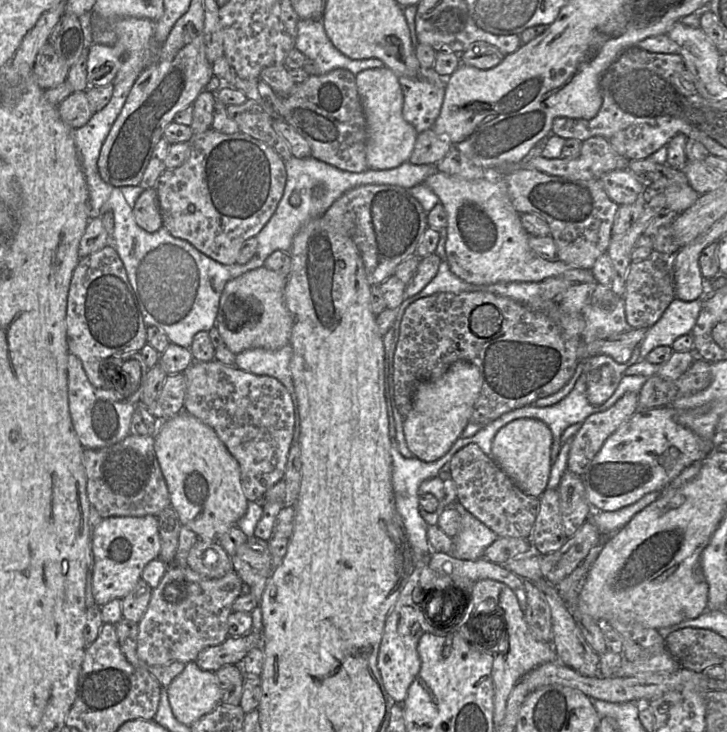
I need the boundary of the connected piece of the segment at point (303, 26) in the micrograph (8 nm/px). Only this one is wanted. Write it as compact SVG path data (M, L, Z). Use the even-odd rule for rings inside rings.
M299 19L295 48L316 63L319 74L342 68L357 75L363 70L384 66L376 58L353 60L342 54L328 38L320 19Z

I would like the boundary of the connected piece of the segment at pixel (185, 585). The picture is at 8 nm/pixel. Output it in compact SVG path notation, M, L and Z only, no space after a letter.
M169 565L159 585L152 590L148 608L138 623L137 656L146 664L161 666L175 661L187 664L196 661L205 648L223 643L228 638L228 617L233 612L235 600L242 594L246 585L233 569L220 579L201 576L188 567Z

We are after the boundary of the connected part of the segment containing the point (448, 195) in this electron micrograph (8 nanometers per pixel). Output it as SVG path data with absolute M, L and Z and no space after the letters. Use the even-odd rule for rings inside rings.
M486 169L483 179L469 181L437 172L422 183L438 196L447 213L445 250L450 270L461 280L476 285L541 283L547 278L561 276L571 267L560 260L542 259L531 250L531 235L523 228L521 214L513 207L501 175L496 169Z

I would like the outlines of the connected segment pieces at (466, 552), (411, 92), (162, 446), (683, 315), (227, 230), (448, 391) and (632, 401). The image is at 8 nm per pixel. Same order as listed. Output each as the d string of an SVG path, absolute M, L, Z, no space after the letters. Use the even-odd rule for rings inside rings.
M456 502L454 508L460 514L460 528L457 535L452 537L453 549L450 555L461 560L483 559L486 548L499 536L467 511L461 503Z
M399 77L403 92L402 115L418 134L432 127L444 101L445 88L424 79Z
M182 411L160 422L160 427L155 434L155 452L168 486L170 506L177 511L182 526L190 528L199 538L218 540L245 515L249 500L241 485L239 463L212 427Z
M704 296L694 301L675 298L657 323L647 329L645 338L640 344L640 358L646 359L657 347L672 347L677 338L692 333L703 302Z
M213 128L208 129L207 131L200 133L200 134L193 134L192 139L190 140L190 142L178 142L178 143L189 143L189 154L187 156L187 159L184 161L184 163L182 165L180 165L179 167L173 168L173 169L166 169L158 178L158 180L156 181L156 185L155 185L155 189L158 195L158 204L159 204L159 208L160 208L160 213L162 216L162 220L163 220L163 226L170 232L170 234L174 237L183 239L188 241L189 243L191 243L196 249L198 249L200 252L202 252L203 254L207 255L208 257L212 258L213 260L223 264L223 265L232 265L235 264L237 261L237 257L239 255L239 252L241 250L241 247L243 245L243 243L252 237L255 237L256 235L258 235L258 233L263 229L263 227L267 224L267 222L270 220L270 218L272 217L272 215L274 214L282 196L284 193L284 188L286 185L286 180L287 180L287 173L286 173L286 167L285 167L285 161L281 158L281 156L270 146L268 146L266 143L256 140L254 138L252 138L251 136L242 133L242 132L237 132L234 134L223 134L221 132L216 131Z
M466 361L453 363L438 379L417 387L412 409L403 419L406 444L415 458L435 462L448 453L469 424L481 388L479 369Z
M639 393L624 394L606 411L590 415L571 442L568 470L582 476L606 440L639 410Z

